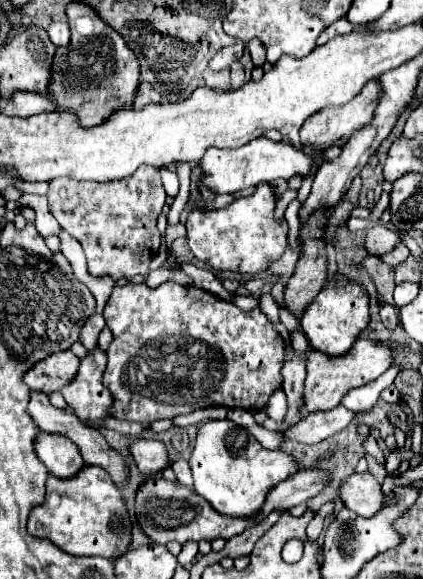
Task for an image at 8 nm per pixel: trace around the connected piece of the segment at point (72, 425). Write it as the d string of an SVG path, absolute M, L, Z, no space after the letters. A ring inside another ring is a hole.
M32 391L30 393L30 403L28 403L28 413L32 415L34 423L38 423L38 427L46 433L56 433L56 435L64 435L68 437L74 445L78 445L82 457L84 457L84 463L86 465L98 465L102 467L116 485L124 483L126 477L128 477L128 465L124 463L124 459L106 443L106 439L102 437L102 433L90 425L84 425L78 417L74 417L70 411L62 411L62 409L56 409L50 405L48 401L48 395L44 393L38 393L38 391Z

